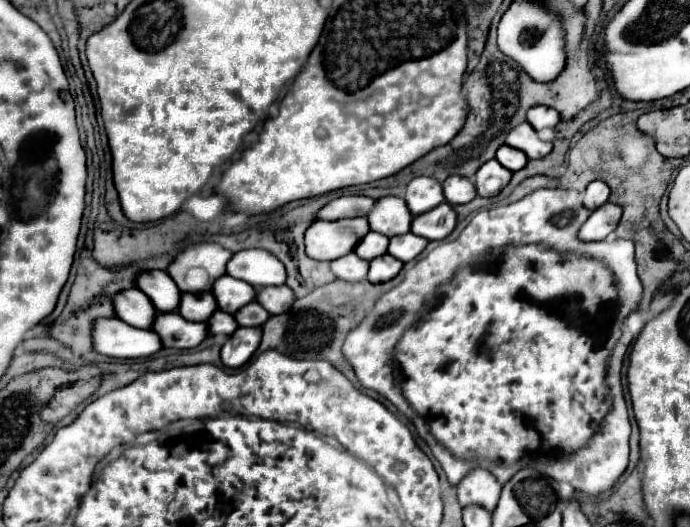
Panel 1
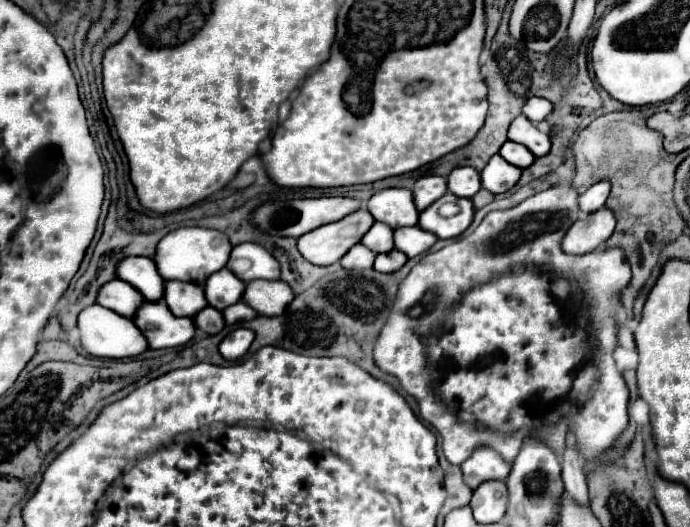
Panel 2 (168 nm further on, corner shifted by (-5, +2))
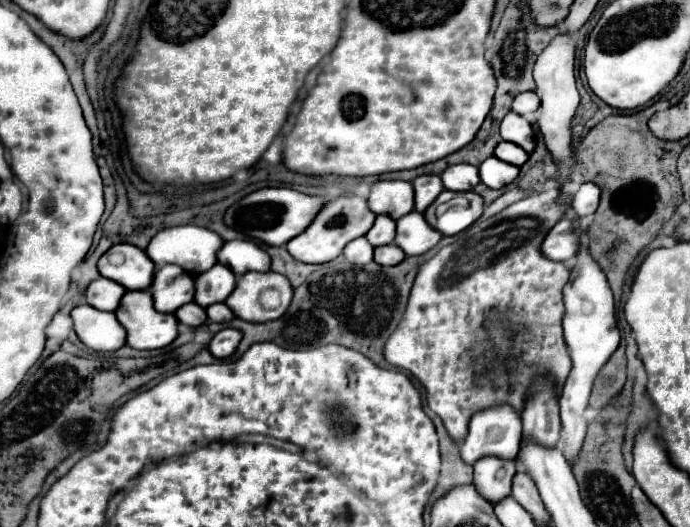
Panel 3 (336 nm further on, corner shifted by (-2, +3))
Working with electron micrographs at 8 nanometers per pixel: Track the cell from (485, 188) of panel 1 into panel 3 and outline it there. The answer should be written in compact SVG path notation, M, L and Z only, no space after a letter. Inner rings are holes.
M495 155L489 157L489 159L485 159L479 165L479 177L491 189L501 189L501 187L513 183L517 179L517 175L519 175L519 169L515 165L503 163Z

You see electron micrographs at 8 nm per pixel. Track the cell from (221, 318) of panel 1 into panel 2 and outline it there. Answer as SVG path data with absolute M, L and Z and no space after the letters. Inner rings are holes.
M210 306L202 308L202 312L198 312L192 320L194 320L196 328L204 330L206 334L218 334L224 328L222 314L216 308L210 308Z

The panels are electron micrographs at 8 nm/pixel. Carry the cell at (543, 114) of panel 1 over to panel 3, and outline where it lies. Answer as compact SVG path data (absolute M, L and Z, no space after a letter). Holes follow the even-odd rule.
M519 93L513 101L513 111L519 115L527 115L527 113L537 111L539 105L541 105L541 101L535 93Z

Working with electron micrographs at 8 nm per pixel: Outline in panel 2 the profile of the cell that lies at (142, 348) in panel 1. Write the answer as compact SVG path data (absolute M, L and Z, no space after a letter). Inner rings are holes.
M98 304L88 306L80 312L78 330L80 330L80 340L82 340L84 350L98 358L132 358L132 356L138 356L144 350L148 350L146 338L138 332L136 324L130 318L120 316Z

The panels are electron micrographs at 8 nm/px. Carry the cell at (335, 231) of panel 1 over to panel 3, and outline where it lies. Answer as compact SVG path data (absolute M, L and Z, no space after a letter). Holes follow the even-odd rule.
M343 195L335 201L329 201L321 209L321 213L315 217L315 221L307 227L307 231L303 231L301 235L293 237L287 243L287 249L301 263L327 263L327 261L333 261L335 257L341 255L343 247L349 241L365 235L371 229L375 217L377 215L367 207L365 199L355 197L355 195Z

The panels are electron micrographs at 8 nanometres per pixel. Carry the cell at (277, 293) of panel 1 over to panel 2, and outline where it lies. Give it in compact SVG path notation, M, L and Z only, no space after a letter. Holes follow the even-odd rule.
M252 280L242 300L260 316L280 316L294 300L294 292L284 280Z

